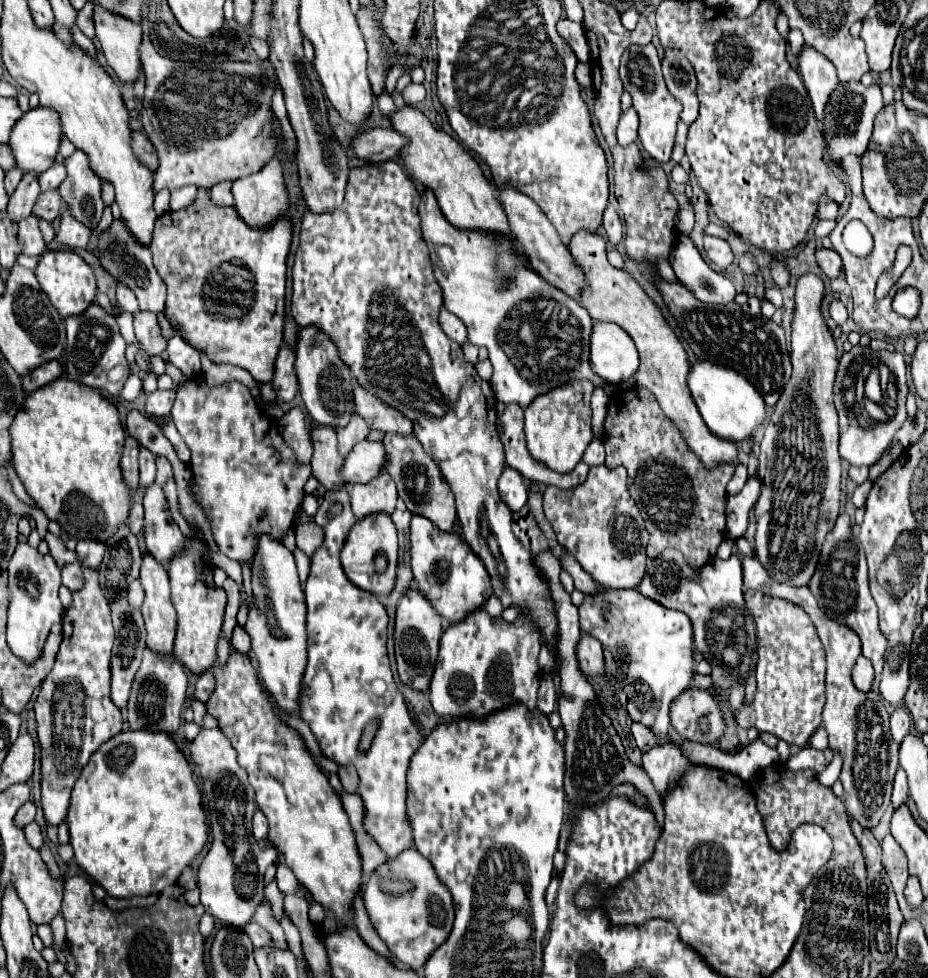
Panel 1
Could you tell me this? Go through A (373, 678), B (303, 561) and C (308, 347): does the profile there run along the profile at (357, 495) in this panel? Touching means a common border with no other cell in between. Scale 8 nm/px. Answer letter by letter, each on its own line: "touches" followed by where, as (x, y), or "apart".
A: touches (350, 503)
B: apart
C: apart

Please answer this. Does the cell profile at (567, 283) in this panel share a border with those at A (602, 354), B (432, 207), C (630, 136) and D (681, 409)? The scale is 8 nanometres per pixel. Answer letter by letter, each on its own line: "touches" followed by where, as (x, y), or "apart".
A: apart
B: touches (538, 273)
C: apart
D: touches (580, 267)

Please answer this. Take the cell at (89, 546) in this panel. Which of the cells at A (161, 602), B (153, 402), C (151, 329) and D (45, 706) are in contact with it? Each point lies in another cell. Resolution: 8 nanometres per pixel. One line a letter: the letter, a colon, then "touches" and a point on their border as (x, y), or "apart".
A: apart
B: apart
C: apart
D: touches (90, 567)

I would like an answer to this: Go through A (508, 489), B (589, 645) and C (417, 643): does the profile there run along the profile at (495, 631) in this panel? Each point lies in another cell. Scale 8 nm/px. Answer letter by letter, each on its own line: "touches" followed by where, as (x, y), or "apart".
A: apart
B: apart
C: touches (436, 660)

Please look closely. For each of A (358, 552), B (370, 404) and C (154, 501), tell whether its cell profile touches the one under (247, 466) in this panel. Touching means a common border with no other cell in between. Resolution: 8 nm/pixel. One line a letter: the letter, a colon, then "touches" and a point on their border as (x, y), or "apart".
A: apart
B: apart
C: apart

